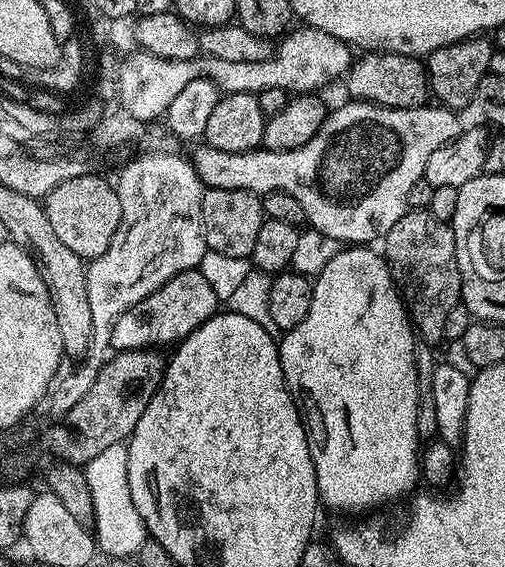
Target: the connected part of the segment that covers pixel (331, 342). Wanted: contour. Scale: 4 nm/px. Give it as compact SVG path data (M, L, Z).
M373 247L342 248L313 281L311 311L307 311L307 319L303 319L299 327L288 330L279 341L281 366L286 385L289 389L301 389L301 393L309 393L309 422L305 424L305 429L313 429L313 457L317 457L317 462L313 465L317 480L317 496L324 508L326 505L327 508L338 509L341 513L361 513L364 509L377 509L388 501L399 500L400 497L408 498L418 488L416 485L419 484L421 462L417 435L419 419L419 383L415 361L417 347L415 326L409 319L409 311L405 308L405 302L401 300L401 294L397 292L397 285L393 281L389 264L385 262L384 256L378 250L376 253Z

